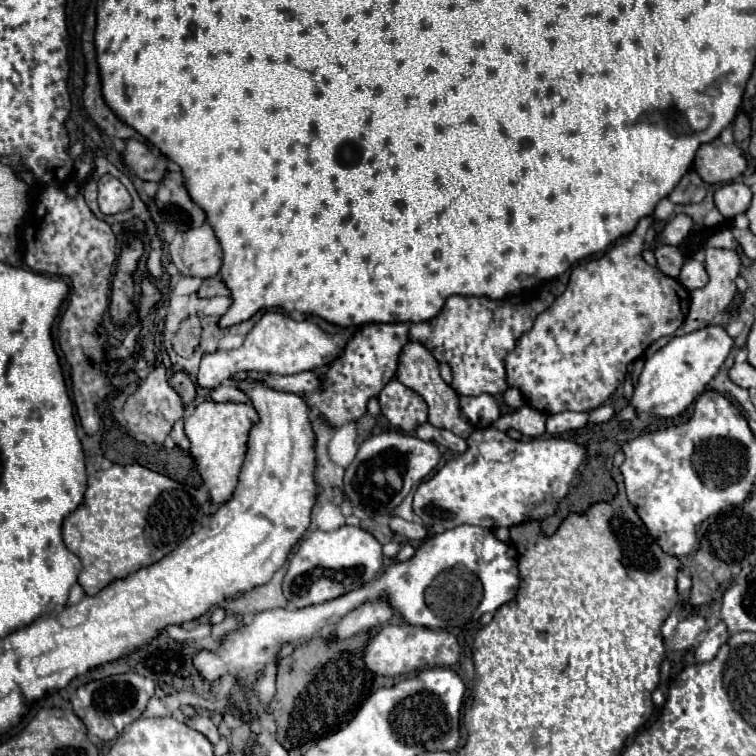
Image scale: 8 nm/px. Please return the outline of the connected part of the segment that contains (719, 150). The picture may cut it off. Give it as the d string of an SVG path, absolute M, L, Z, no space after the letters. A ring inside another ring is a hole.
M718 139L704 143L694 159L694 169L704 183L728 183L746 171L748 163L738 145L722 145Z

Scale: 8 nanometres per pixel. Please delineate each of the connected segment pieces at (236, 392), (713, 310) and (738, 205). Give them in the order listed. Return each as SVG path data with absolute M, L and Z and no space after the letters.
M224 383L224 385L218 385L210 391L210 401L216 401L216 403L222 403L222 401L232 401L232 403L248 403L248 397L236 387L236 385L230 385L230 383Z
M708 247L708 249L706 249L706 271L708 271L708 277L710 277L708 285L690 293L690 311L688 311L684 323L676 329L676 333L674 333L672 337L665 336L658 339L656 343L652 343L652 345L648 347L648 351L646 351L646 357L654 355L658 349L662 349L673 337L682 337L682 335L686 335L686 333L692 333L692 331L696 331L696 329L704 329L706 325L710 325L710 321L712 321L718 313L722 313L722 311L730 305L730 301L734 299L734 295L736 295L736 283L734 283L734 279L740 275L740 267L742 267L742 263L740 263L740 257L738 257L736 251Z
M728 183L714 193L714 205L726 219L734 219L736 215L746 213L750 201L752 191L744 183Z

